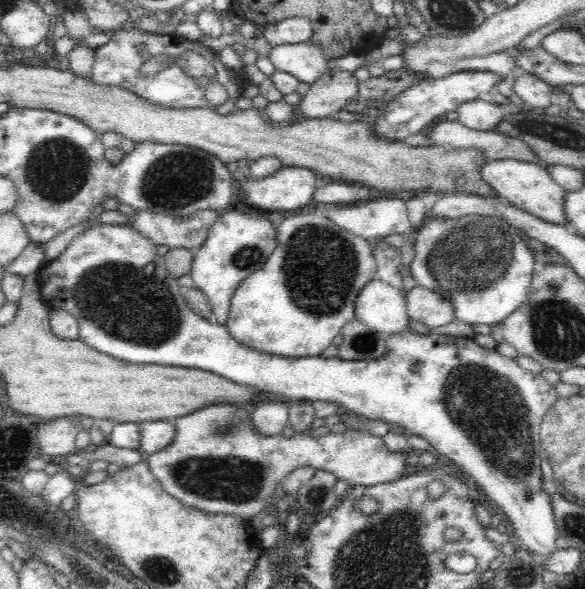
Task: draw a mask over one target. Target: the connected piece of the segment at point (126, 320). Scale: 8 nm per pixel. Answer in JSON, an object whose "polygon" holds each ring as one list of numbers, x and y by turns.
{"polygon":[[95,223,84,232,75,236,69,245,62,251,58,257,52,259,38,269,36,272,38,277,38,290,41,301,50,308,64,309,71,315,75,316,79,325,77,340,85,343,85,345,95,349,99,353,105,353,109,357,115,357,119,361,131,363,136,365,163,365,183,367,190,369,201,369,203,371,215,373,229,381,251,385,251,387,259,387,261,391,271,391,271,393,279,393,283,395,283,399,315,402,315,401,329,401,338,406,345,408,348,413,360,417,364,421,371,419,387,421,393,428,409,429,415,435,421,435,428,439,433,452,445,455,451,461,455,462,465,470,465,479,467,479,475,488,481,492,481,497,484,500,493,499,497,505,501,507,507,514,508,518,513,523,515,528,514,536,521,539,523,547,529,552,542,555,543,559,549,559,555,551,557,551,558,534,557,524,554,520,552,505,550,502,550,495,541,489,541,458,539,449,542,447,540,438,540,425,543,421,547,411,558,401,555,387,552,387,545,378,539,374,526,371,522,369,513,358,505,358,503,355,495,352,495,349,487,350,480,347,473,339,467,337,446,337,441,335,423,335,413,330,405,329,403,333,395,333,389,337,386,343,386,353,376,359,350,360,344,361,339,357,327,360,326,358,316,357,301,357,291,358,282,356,275,356,274,354,267,354,257,352,249,347,240,345,227,330,226,325,218,325,213,319,205,320,199,317,187,304,186,298,183,296,183,290,178,286,178,278,174,278,168,272,164,262,164,256,157,253,157,246,143,234,135,231,125,225,117,224,101,224]]}

